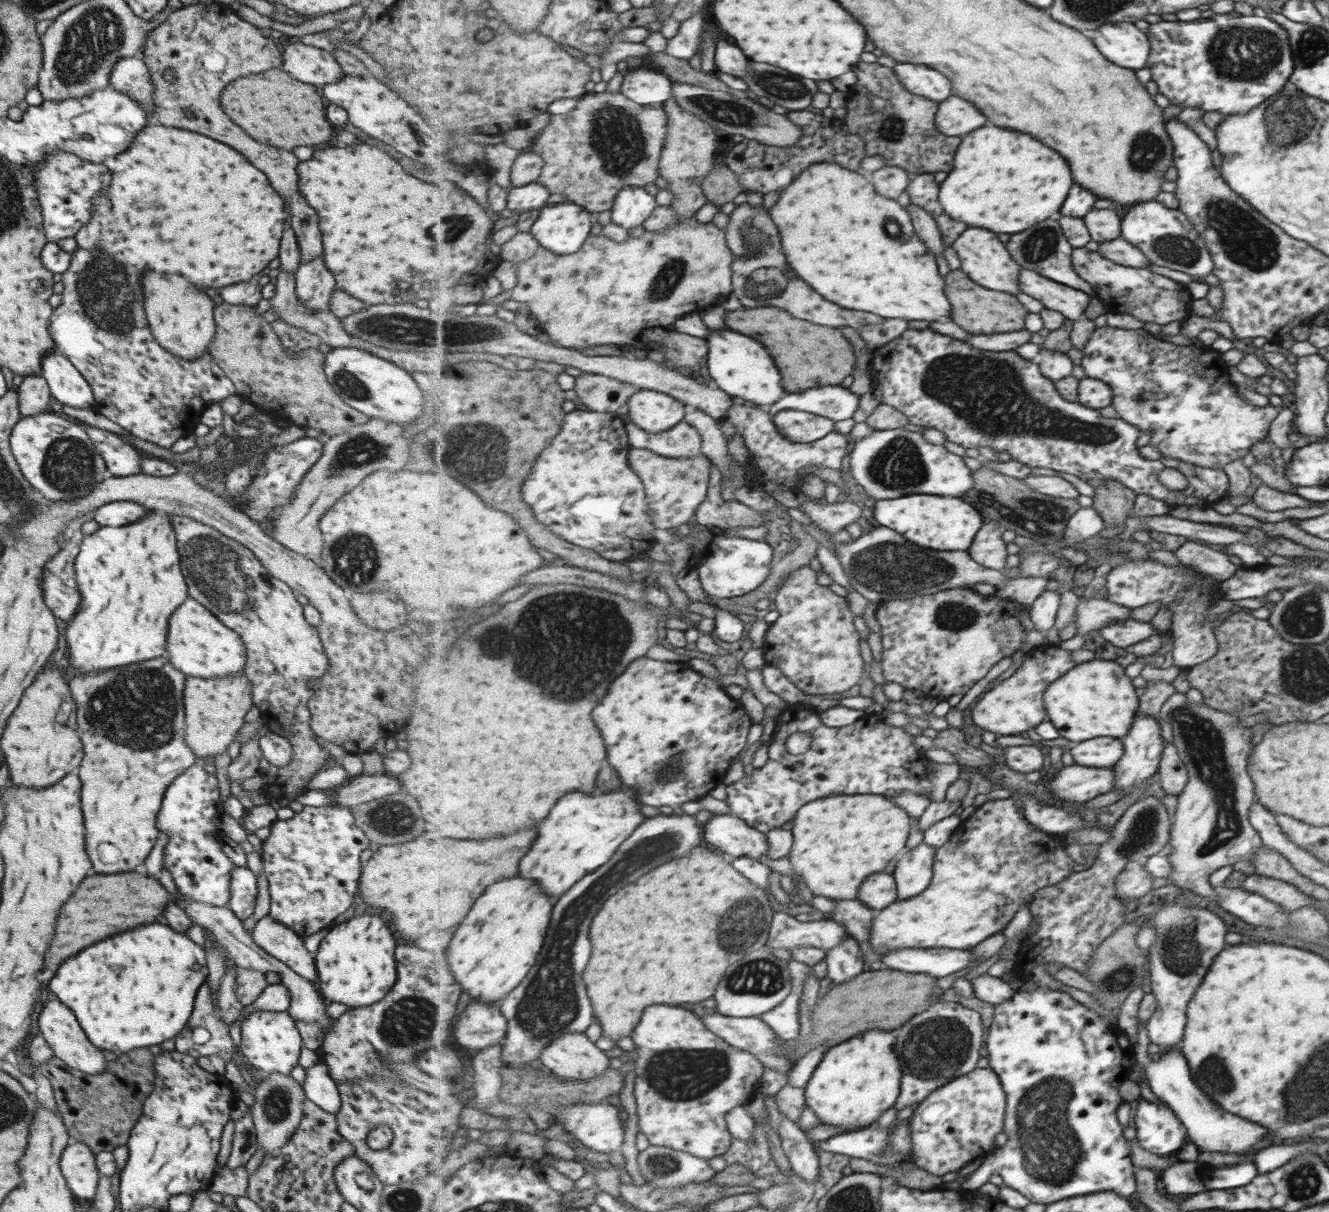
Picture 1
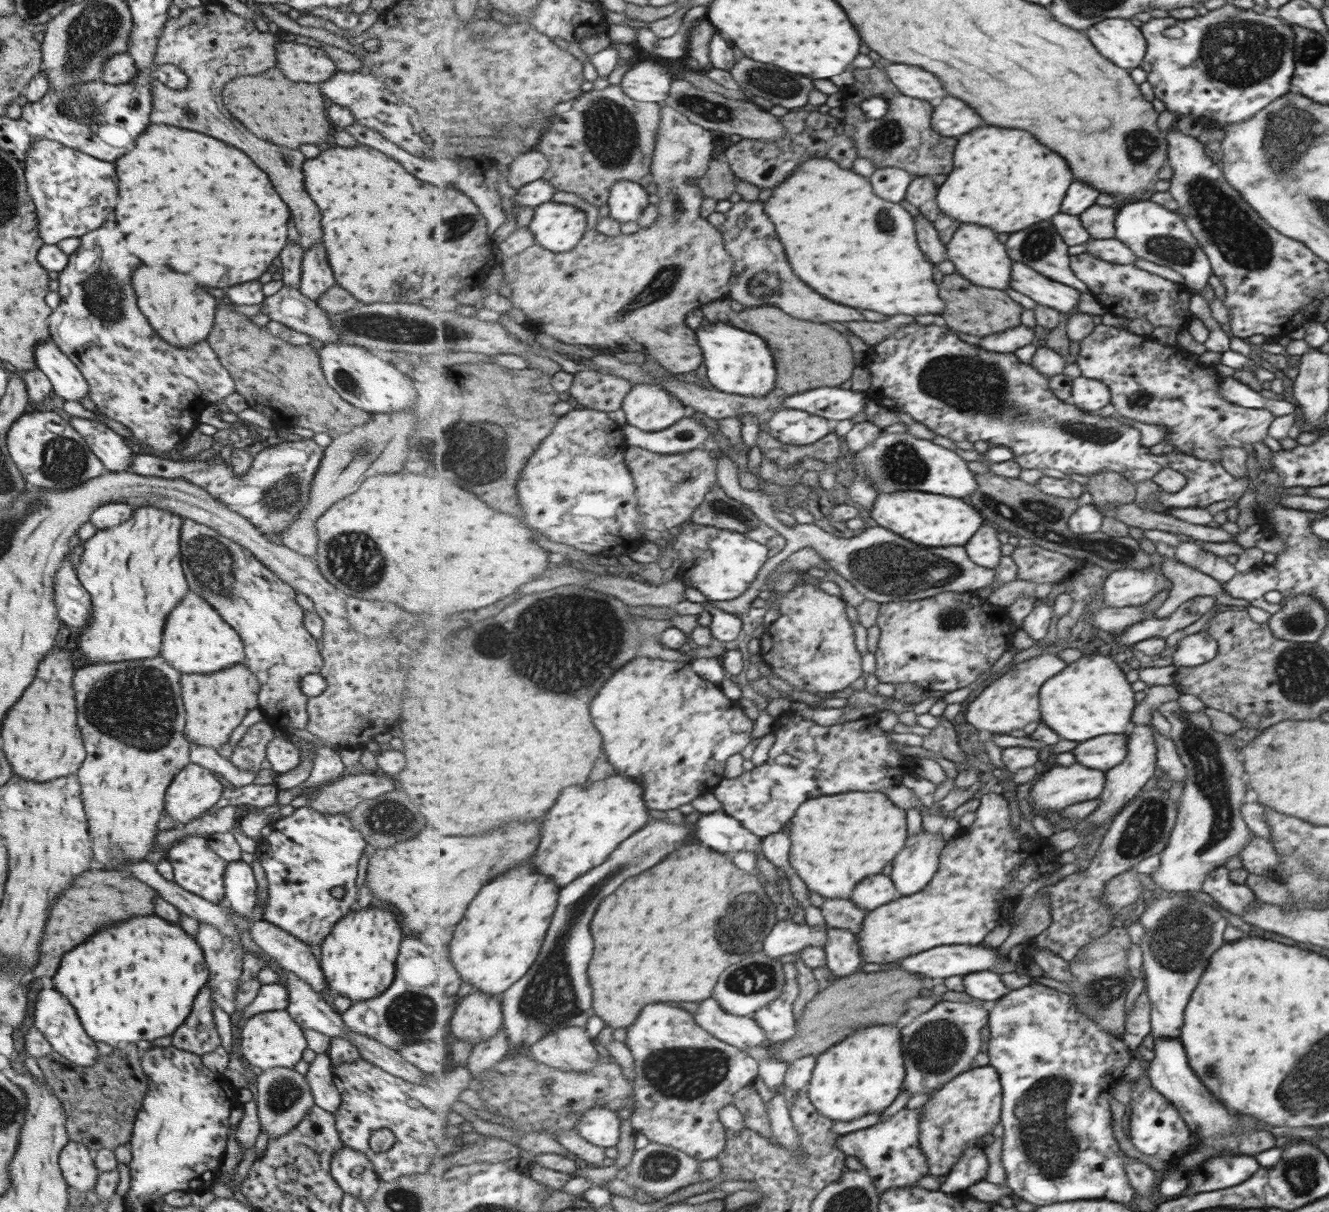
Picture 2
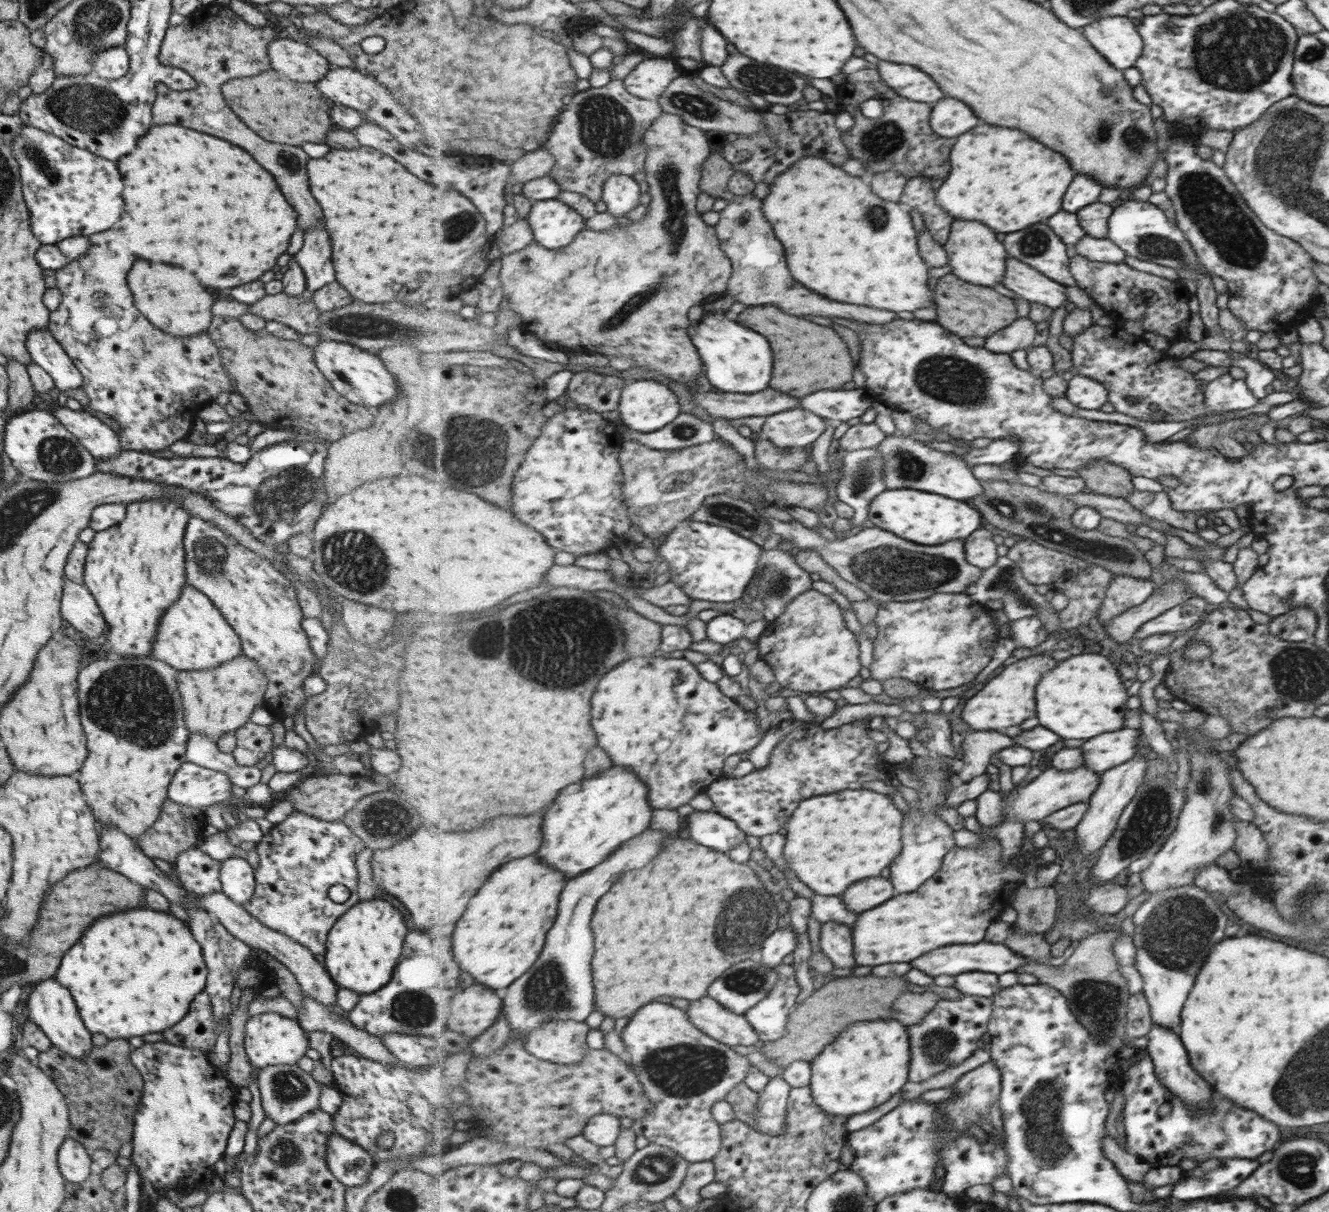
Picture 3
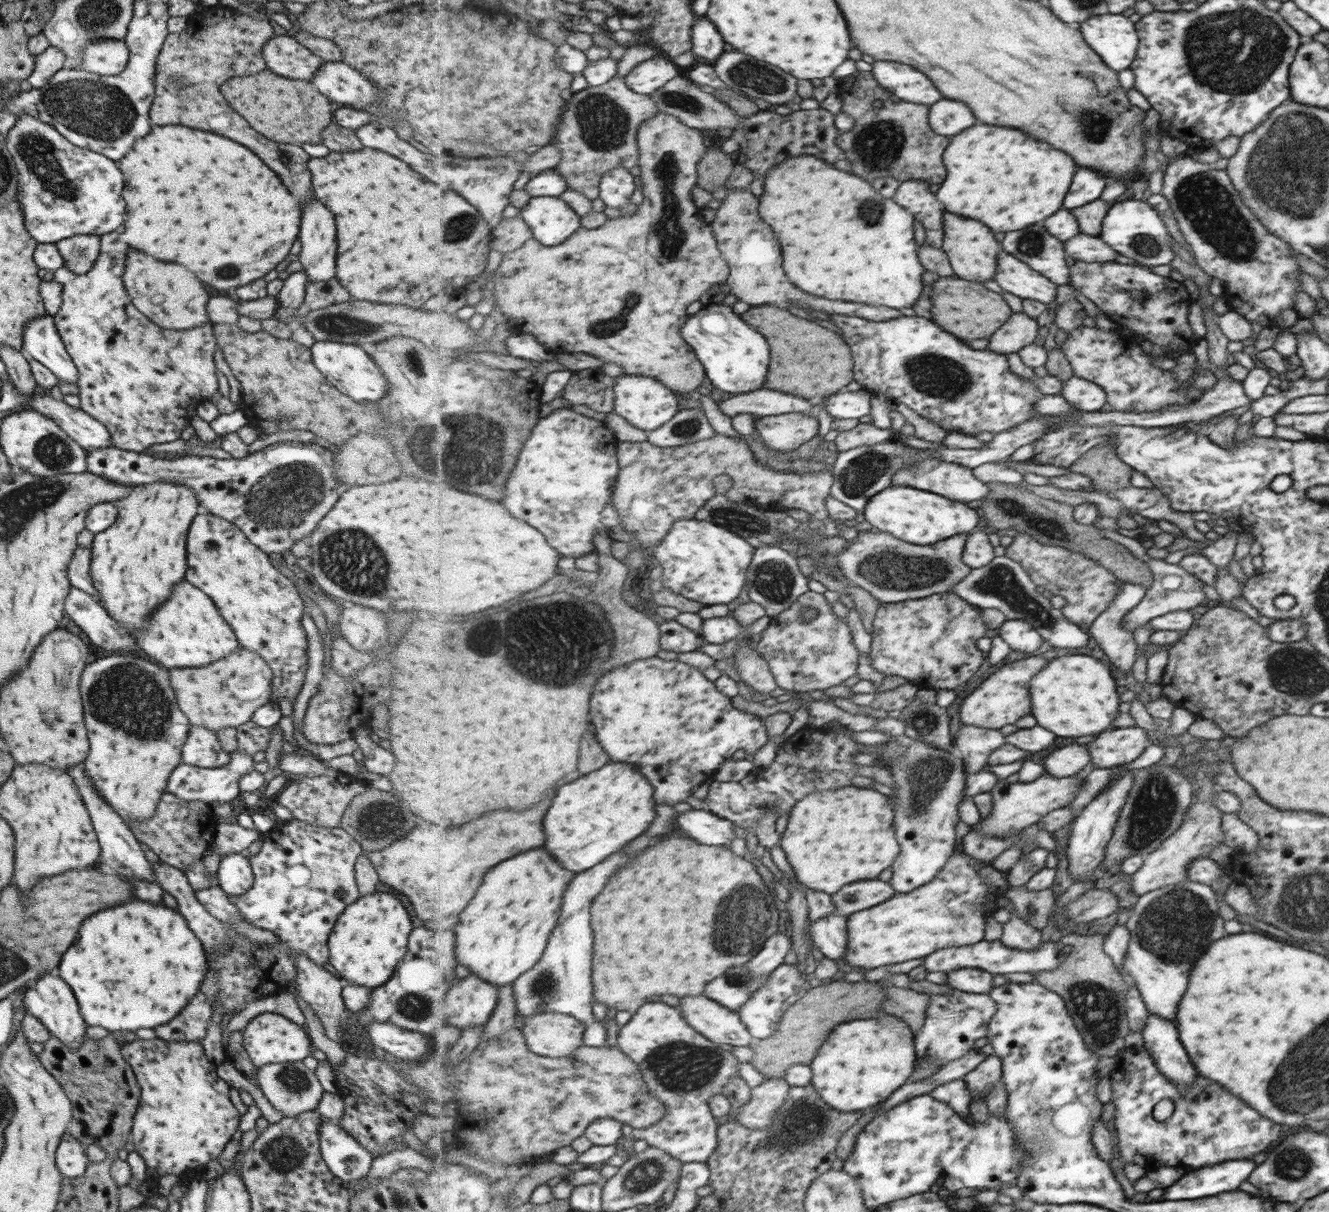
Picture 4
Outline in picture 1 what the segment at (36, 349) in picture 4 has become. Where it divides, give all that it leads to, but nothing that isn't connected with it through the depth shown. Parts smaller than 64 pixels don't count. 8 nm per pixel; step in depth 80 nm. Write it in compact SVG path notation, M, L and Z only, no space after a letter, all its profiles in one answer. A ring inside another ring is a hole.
M55 351L42 356L40 375L46 380L50 395L63 405L75 408L91 408L96 402L87 381L81 373L63 355L58 355Z

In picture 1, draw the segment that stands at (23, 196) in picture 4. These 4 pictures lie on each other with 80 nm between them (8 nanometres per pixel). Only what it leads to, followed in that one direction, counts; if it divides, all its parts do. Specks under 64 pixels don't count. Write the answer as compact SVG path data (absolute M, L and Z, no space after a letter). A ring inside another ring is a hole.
M57 151L49 153L41 162L40 167L34 170L32 178L32 186L38 196L39 209L41 209L42 228L46 243L57 243L63 238L72 238L80 227L85 227L91 219L91 198L95 194L99 194L101 190L105 192L111 184L111 174L109 170L103 166L103 163L92 163L81 160L74 154Z

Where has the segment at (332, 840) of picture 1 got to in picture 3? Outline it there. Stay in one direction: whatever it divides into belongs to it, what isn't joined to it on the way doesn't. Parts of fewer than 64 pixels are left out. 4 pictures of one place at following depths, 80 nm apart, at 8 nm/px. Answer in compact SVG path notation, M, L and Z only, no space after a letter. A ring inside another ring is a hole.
M293 809L280 824L273 825L255 844L255 848L259 862L254 869L254 891L242 904L242 908L263 926L288 936L310 950L313 955L324 954L326 936L333 923L359 901L354 862L356 854L364 848L360 836L353 834L341 819L327 822ZM335 884L343 884L350 892L343 903L335 903L327 897L327 889Z

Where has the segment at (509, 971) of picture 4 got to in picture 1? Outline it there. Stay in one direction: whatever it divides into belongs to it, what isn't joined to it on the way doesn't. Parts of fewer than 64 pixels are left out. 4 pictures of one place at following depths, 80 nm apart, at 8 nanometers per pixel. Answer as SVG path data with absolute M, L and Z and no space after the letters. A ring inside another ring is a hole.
M511 878L487 888L449 946L451 970L462 984L466 999L501 1004L503 996L522 984L545 944L553 906L553 898L529 878Z

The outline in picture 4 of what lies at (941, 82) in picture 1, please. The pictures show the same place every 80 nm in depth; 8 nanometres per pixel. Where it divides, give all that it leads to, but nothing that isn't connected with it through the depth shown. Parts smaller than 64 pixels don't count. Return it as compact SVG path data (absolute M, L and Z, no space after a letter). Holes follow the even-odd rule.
M875 62L873 74L883 88L907 102L935 104L943 98L933 80L913 66L899 62Z

